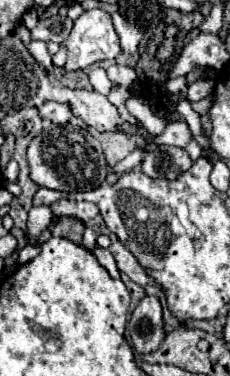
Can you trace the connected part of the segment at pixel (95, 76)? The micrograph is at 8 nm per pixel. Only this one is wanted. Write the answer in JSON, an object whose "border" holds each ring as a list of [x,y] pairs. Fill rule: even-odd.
{"border":[[[94,68],[88,76],[90,76],[90,82],[92,82],[94,90],[100,92],[100,94],[104,94],[104,96],[108,96],[110,88],[114,88],[114,84],[110,82],[110,78],[108,78],[108,74],[106,74],[104,68]]]}

